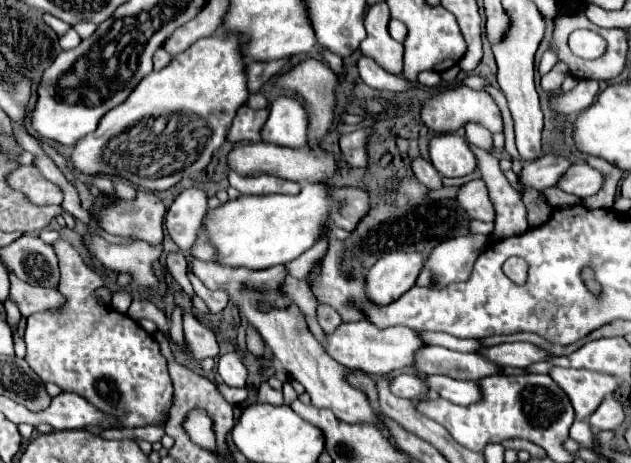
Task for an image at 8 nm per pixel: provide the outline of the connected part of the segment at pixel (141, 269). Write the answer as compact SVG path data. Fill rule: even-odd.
M88 234L88 250L108 270L130 272L136 284L146 284L146 286L158 284L158 278L154 278L152 262L160 258L162 246L150 246L142 240L126 246L114 246L108 244L104 238Z

